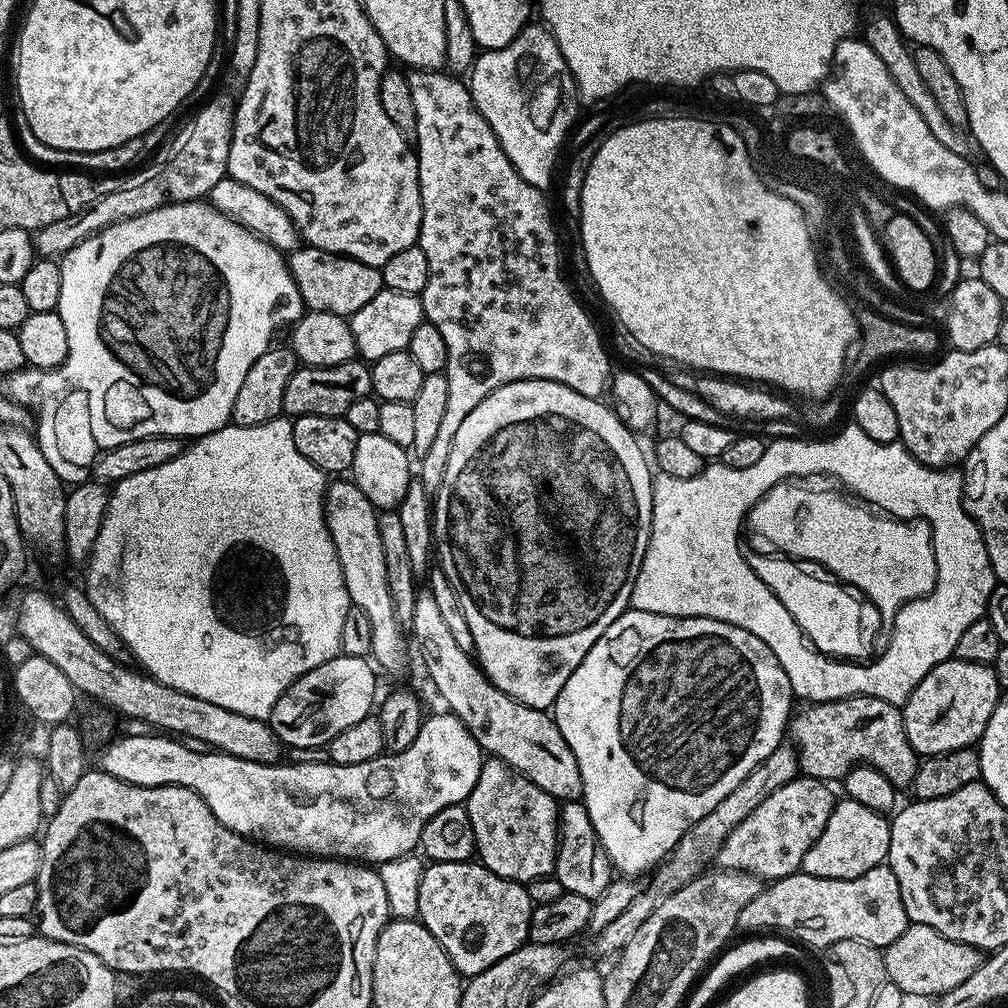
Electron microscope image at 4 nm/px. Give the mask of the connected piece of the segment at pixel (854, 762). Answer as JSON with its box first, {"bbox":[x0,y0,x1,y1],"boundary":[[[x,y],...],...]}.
{"bbox":[790,696,918,790],"boundary":[[[851,696],[845,700],[827,700],[825,704],[809,703],[799,712],[800,709],[790,720],[790,740],[798,753],[803,775],[825,782],[840,782],[852,768],[869,764],[886,774],[898,790],[907,789],[915,781],[918,757],[904,729],[903,711],[897,705],[873,696]]]}

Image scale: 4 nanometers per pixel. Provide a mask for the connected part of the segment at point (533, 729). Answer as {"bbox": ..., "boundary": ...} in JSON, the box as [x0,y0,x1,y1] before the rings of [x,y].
{"bbox":[410,590,581,802],"boundary":[[[424,590],[417,595],[410,631],[420,647],[428,676],[437,694],[444,699],[443,707],[458,717],[467,735],[476,739],[477,749],[485,748],[488,754],[504,760],[558,802],[581,799],[578,758],[574,758],[574,750],[570,750],[566,738],[562,738],[555,719],[545,709],[510,698],[489,682],[484,669],[450,635],[431,591]]]}

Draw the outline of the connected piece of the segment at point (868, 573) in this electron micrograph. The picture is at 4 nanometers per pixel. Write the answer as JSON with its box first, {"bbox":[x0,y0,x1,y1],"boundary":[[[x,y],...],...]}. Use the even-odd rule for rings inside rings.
{"bbox":[742,468,940,592],"boundary":[[[816,468],[816,472],[788,472],[788,476],[780,476],[780,480],[776,480],[776,484],[768,484],[768,488],[764,488],[764,494],[760,498],[760,504],[756,504],[754,512],[752,512],[753,504],[748,504],[750,510],[750,520],[742,525],[742,530],[750,536],[754,536],[754,546],[768,554],[768,556],[778,556],[786,562],[790,562],[798,572],[812,572],[812,576],[816,576],[816,580],[826,580],[832,586],[848,586],[848,588],[904,588],[913,592],[915,588],[921,590],[931,590],[931,588],[940,588],[940,552],[936,552],[936,520],[928,520],[928,516],[924,516],[924,512],[912,512],[912,516],[904,516],[904,512],[892,512],[892,508],[884,508],[884,504],[880,504],[880,500],[872,500],[872,496],[864,496],[864,492],[856,492],[856,488],[852,488],[852,484],[848,484],[848,480],[844,480],[844,476],[840,476],[840,472],[828,472],[828,468]],[[800,516],[800,533],[796,533],[794,529],[788,528]]]}

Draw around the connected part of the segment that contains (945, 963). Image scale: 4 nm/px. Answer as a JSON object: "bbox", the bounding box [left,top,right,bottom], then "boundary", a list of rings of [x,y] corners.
{"bbox":[883,923,982,997],"boundary":[[[909,923],[908,929],[897,940],[890,942],[883,953],[888,980],[897,984],[909,997],[945,996],[954,990],[954,986],[962,986],[962,982],[978,970],[982,959],[981,949],[973,944],[954,942],[930,926],[914,923]]]}

